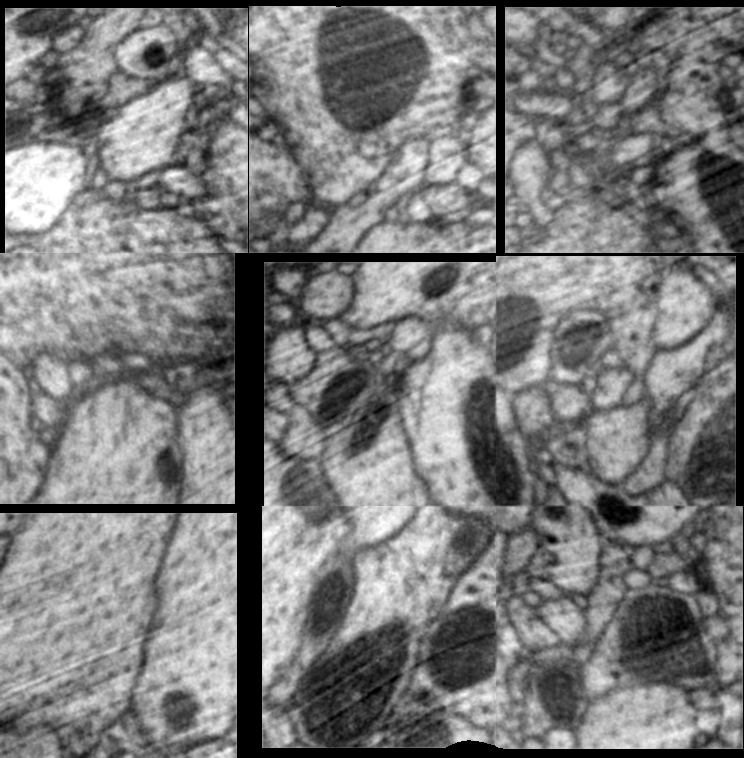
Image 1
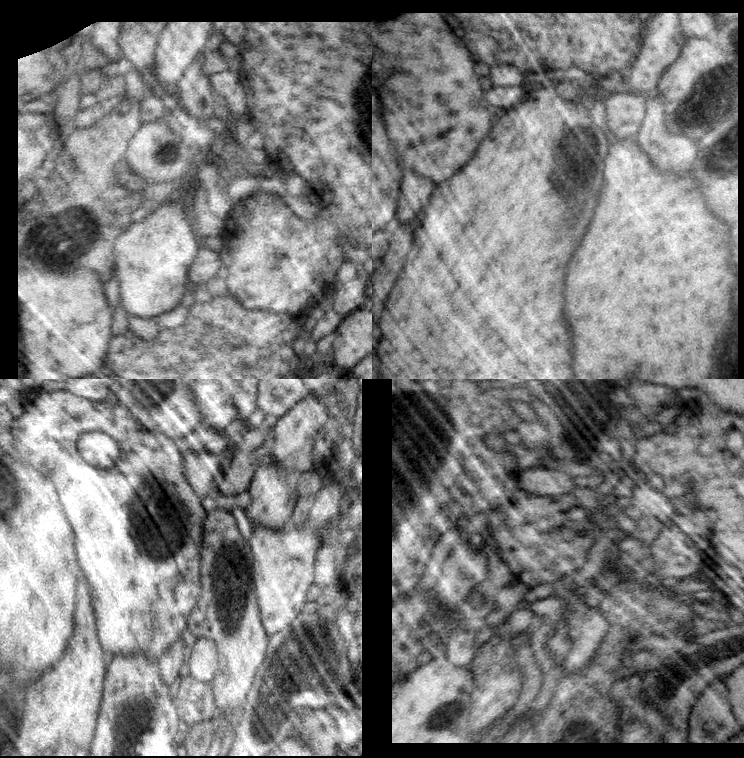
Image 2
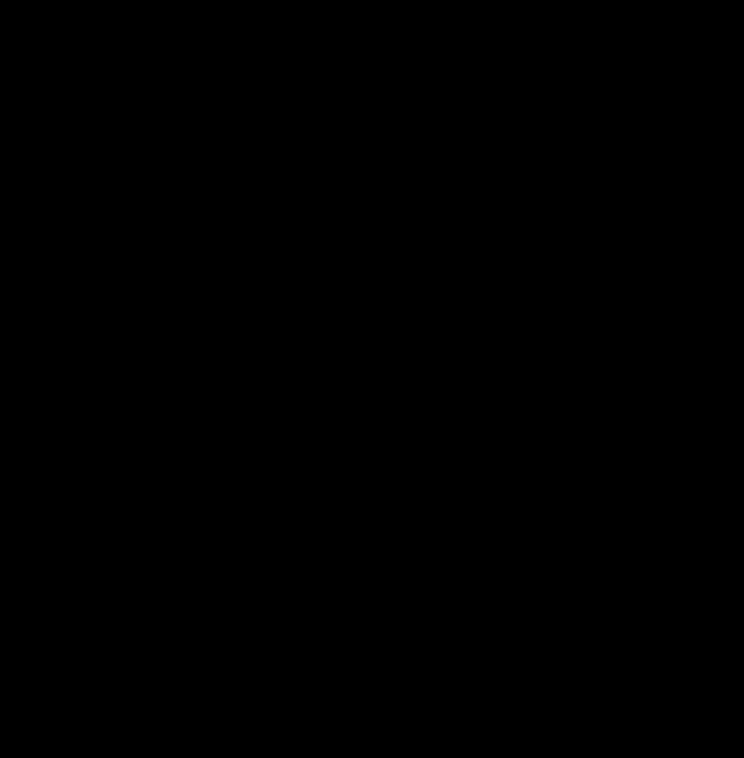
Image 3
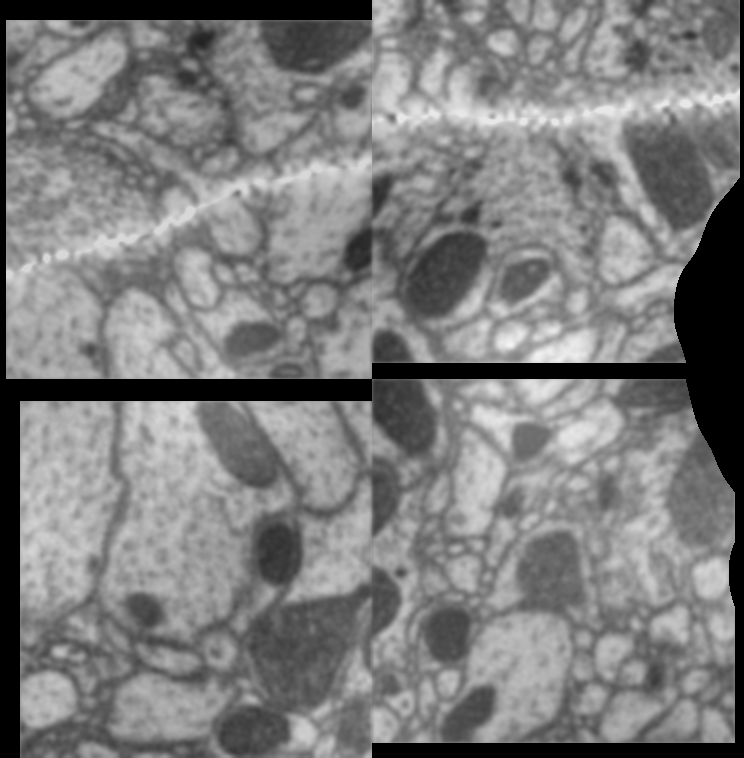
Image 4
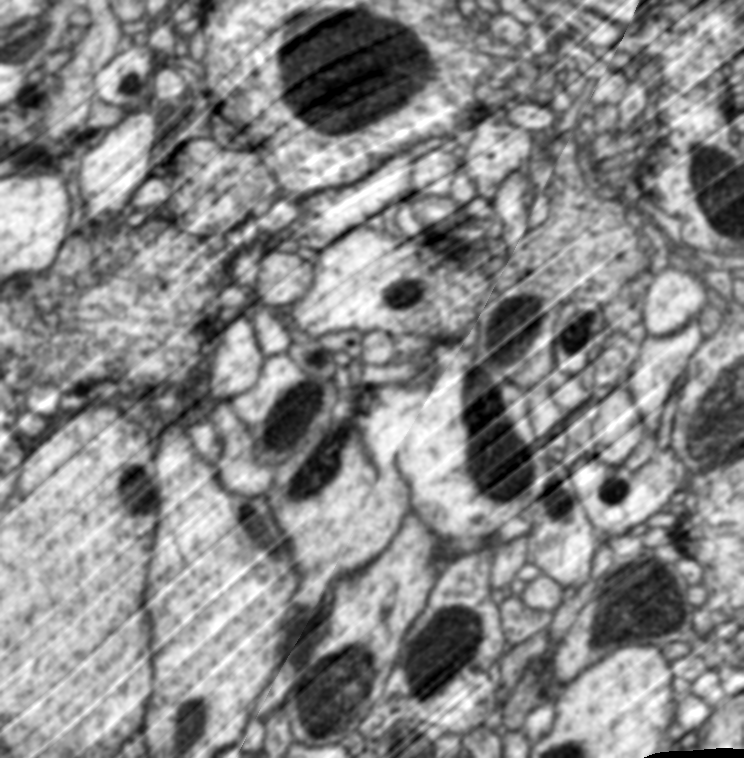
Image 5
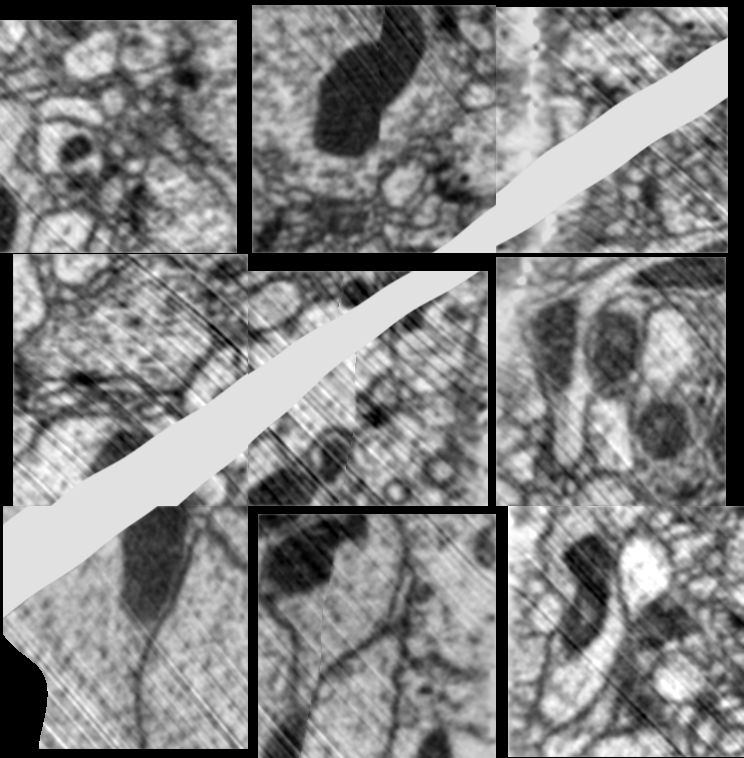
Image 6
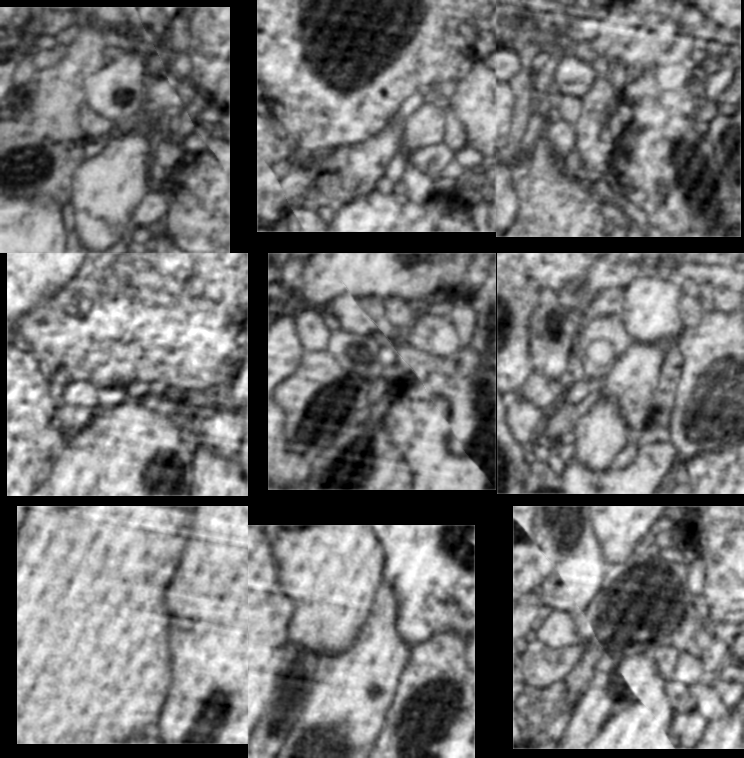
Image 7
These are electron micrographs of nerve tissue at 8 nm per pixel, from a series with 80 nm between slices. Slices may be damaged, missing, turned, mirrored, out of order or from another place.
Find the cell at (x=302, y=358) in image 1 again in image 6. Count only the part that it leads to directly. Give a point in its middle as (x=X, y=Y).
(x=219, y=372)

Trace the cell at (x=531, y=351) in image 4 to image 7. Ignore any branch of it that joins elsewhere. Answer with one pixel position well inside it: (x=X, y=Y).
(x=602, y=433)

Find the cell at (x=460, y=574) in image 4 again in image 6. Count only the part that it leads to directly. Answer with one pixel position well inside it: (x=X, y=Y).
(x=548, y=615)

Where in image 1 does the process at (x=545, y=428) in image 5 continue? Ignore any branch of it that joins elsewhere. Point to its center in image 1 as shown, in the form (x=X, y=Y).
(x=533, y=407)

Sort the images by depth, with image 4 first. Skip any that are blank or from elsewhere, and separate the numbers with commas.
4, 1, 5, 7, 2, 6

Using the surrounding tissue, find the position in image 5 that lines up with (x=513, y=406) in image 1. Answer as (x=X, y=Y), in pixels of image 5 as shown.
(x=529, y=395)

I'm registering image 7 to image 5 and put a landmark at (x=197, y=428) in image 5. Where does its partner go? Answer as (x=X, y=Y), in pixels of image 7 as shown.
(x=232, y=415)

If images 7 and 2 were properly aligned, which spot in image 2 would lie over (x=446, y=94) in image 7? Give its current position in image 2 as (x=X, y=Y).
(x=487, y=517)

